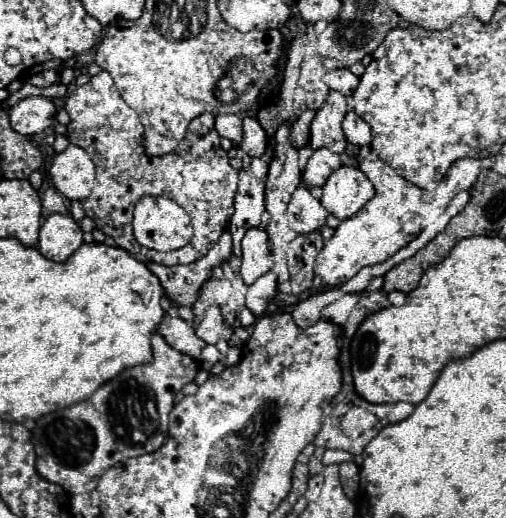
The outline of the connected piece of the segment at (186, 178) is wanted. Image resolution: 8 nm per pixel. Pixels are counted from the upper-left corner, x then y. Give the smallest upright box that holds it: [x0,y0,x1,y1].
[65,71,237,265]

